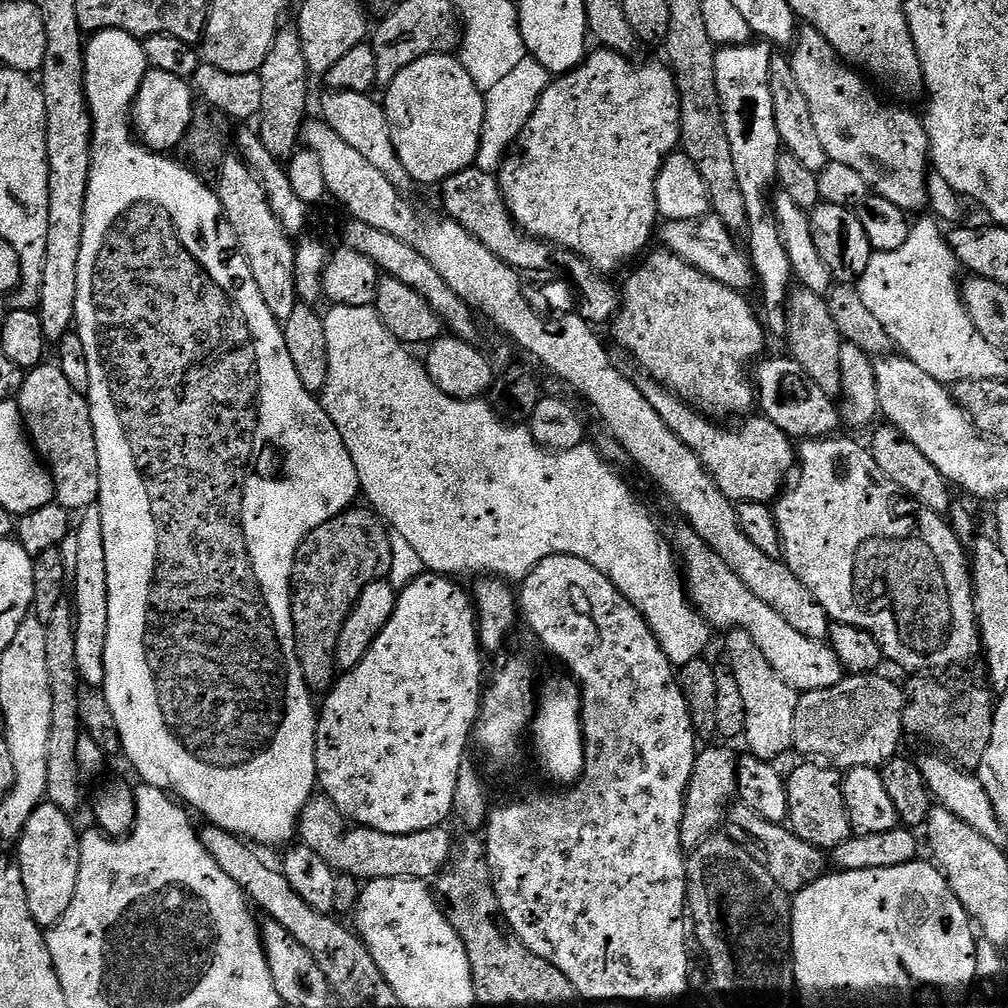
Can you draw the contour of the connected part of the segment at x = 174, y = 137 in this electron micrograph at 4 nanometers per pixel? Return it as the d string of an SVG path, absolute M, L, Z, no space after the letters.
M149 68L139 87L130 113L130 124L139 143L157 154L171 153L171 148L172 151L179 149L194 115L193 85L187 80L178 78L178 74L166 74L166 70Z

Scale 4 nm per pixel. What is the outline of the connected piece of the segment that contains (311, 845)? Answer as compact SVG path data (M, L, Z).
M316 794L306 802L300 815L298 840L303 847L314 850L314 854L318 854L318 858L322 858L322 862L329 864L341 877L353 876L359 882L378 878L410 878L428 882L439 876L452 858L454 839L446 829L441 826L418 830L414 834L386 834L373 828L350 826L348 817L337 810L332 800Z

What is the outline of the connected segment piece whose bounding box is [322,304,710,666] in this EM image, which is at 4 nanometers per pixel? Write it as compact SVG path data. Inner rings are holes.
M338 304L332 307L329 307L329 312L326 312L326 323L328 325L328 377L326 378L326 389L322 396L322 403L324 409L328 411L328 417L332 419L334 422L334 426L338 426L338 430L340 431L340 437L342 438L342 442L346 442L346 450L350 450L350 458L354 458L354 466L358 470L358 478L360 479L360 490L363 496L363 499L368 499L367 503L370 505L371 511L375 512L377 516L380 517L381 520L384 521L385 525L389 529L394 530L396 528L395 535L405 540L406 543L412 547L412 552L417 556L418 559L421 560L422 563L425 564L427 571L432 574L439 574L441 576L446 576L449 578L461 578L460 576L472 576L471 578L499 578L505 582L513 582L512 580L516 580L515 582L523 581L525 576L531 574L534 570L534 566L538 566L538 562L542 562L546 558L550 558L551 556L577 556L578 558L582 558L586 562L590 562L590 566L594 566L599 570L601 574L605 578L608 579L612 584L615 584L616 589L621 592L625 598L627 598L630 603L636 609L642 613L644 616L645 622L650 625L652 628L652 633L656 635L656 640L660 644L660 649L664 651L665 654L668 655L668 660L674 666L681 666L690 662L692 659L698 659L705 655L708 648L708 632L710 633L710 625L706 623L703 618L700 617L700 613L696 611L695 608L692 607L689 599L688 593L682 583L681 577L678 575L678 570L670 564L670 558L672 559L669 547L668 550L664 546L663 542L660 541L660 536L658 533L652 529L652 520L650 517L644 513L644 508L642 505L636 501L636 496L632 493L632 488L627 484L626 481L623 480L622 477L619 476L617 469L613 467L613 465L609 464L607 460L604 459L603 456L600 455L599 451L595 447L588 448L585 447L583 450L577 450L574 452L550 452L540 447L539 444L536 443L535 438L531 436L529 429L524 426L506 426L505 421L497 417L495 411L490 410L490 404L487 399L477 398L475 400L459 400L458 398L454 398L450 394L446 394L442 390L438 390L438 386L433 382L433 380L428 379L428 370L427 367L422 366L421 361L420 364L415 360L414 357L411 356L409 349L405 347L405 345L401 344L399 340L394 338L394 334L390 334L390 330L386 330L386 326L380 320L380 315L376 312L375 307L363 308L362 306L346 306L345 304Z

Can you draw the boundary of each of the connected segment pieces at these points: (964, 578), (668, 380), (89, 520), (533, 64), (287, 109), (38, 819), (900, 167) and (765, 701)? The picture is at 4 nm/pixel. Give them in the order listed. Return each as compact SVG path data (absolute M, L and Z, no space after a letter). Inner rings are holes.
M821 438L819 440L806 440L798 448L798 472L800 468L800 481L792 489L785 491L775 501L774 517L778 534L782 559L788 568L814 594L816 601L824 607L829 621L838 624L849 624L861 628L876 639L883 659L900 668L912 672L908 674L928 674L931 668L952 668L955 664L968 664L975 656L982 652L980 643L980 626L976 623L976 598L972 586L970 571L970 556L962 540L956 536L955 530L941 513L922 506L910 496L904 495L899 486L890 482L882 474L882 470L874 462L871 451L852 440L836 440L840 438Z
M659 250L660 252L656 252L653 254L652 257L649 258L648 261L645 262L644 265L641 266L640 269L637 270L636 273L633 274L632 277L629 278L628 281L625 282L624 288L622 286L622 295L619 297L619 308L616 311L614 319L611 321L610 328L612 328L612 332L616 335L616 340L618 343L621 344L622 347L625 348L626 351L629 352L630 355L633 356L634 359L637 360L638 363L641 364L642 367L645 368L646 371L649 372L651 379L655 381L657 384L664 385L668 391L673 392L676 396L679 396L681 400L684 401L685 404L691 404L693 408L696 409L697 412L709 417L715 418L717 421L724 422L727 416L740 416L736 418L744 418L749 415L753 411L754 408L754 384L753 381L750 379L750 369L765 355L764 352L764 340L766 341L766 329L762 323L761 317L752 310L751 306L748 305L748 296L742 292L735 292L730 286L726 286L722 282L718 282L714 278L710 278L706 274L702 274L697 268L694 266L690 266L688 263L684 261L681 256L676 256L672 252L667 250Z
M94 503L89 508L83 509L82 515L79 517L78 523L74 528L74 540L76 536L76 572L74 568L74 580L76 576L76 600L74 599L74 615L76 617L76 637L74 638L74 658L76 665L80 671L80 679L83 683L94 686L95 688L101 687L104 683L104 655L106 654L106 634L110 626L110 602L108 601L108 587L106 586L106 542L102 538L102 514L100 513L99 503Z
M528 54L522 62L518 62L518 66L514 66L514 70L510 70L510 74L506 74L506 78L501 78L493 88L487 89L482 142L478 146L475 167L484 172L499 173L504 157L509 155L510 149L519 141L526 122L530 122L534 110L540 105L542 94L553 79L553 74L548 72L546 66L542 66L542 63Z
M284 26L276 33L270 54L259 70L262 82L262 106L258 115L258 131L266 150L281 160L289 159L297 149L308 106L310 73L303 54L302 40L295 27Z
M47 802L39 804L30 814L30 822L22 830L15 845L15 863L20 866L22 886L26 886L26 902L30 902L30 914L34 922L45 930L55 929L74 902L74 890L78 886L80 869L80 838L72 825L73 817L58 806Z
M816 28L799 29L790 59L794 78L802 94L806 94L814 130L818 130L818 138L822 138L829 161L858 170L875 195L894 202L894 206L904 212L925 211L930 171L925 121L907 112L904 109L907 107L879 100L872 93L873 85L857 69L845 64Z
M739 630L727 633L728 641L724 648L728 651L726 663L731 668L738 682L738 690L742 693L742 702L746 702L746 726L743 743L748 743L747 751L762 760L779 761L784 751L792 748L794 734L794 714L800 701L795 688L791 688L776 671L766 662L766 656L758 650L754 638Z

